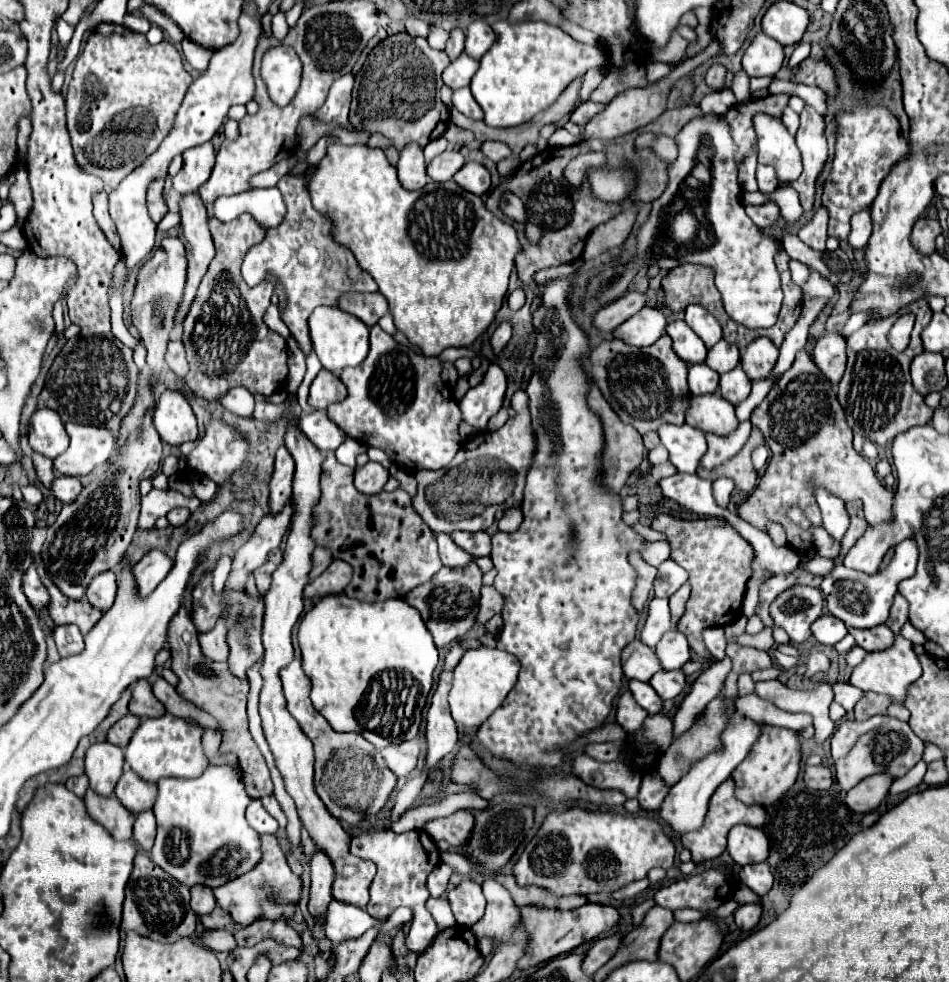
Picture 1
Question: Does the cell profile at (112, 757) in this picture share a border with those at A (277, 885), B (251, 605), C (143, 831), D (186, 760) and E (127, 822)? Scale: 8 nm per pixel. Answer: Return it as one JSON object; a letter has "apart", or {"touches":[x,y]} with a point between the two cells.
{"A":"apart","B":"apart","C":"apart","D":{"touches":[124,757]},"E":{"touches":[100,795]}}

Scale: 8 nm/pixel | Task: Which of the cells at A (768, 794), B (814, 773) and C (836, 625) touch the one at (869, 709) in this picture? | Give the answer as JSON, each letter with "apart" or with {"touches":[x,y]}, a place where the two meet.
{"A":"apart","B":"apart","C":"apart"}

